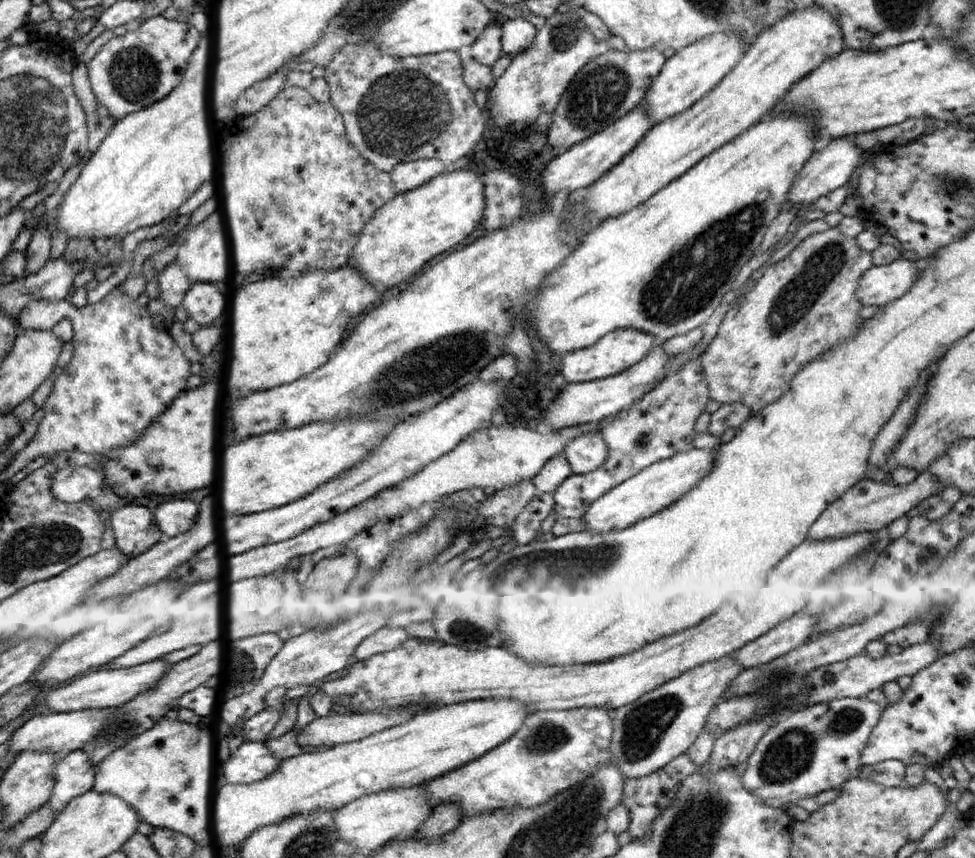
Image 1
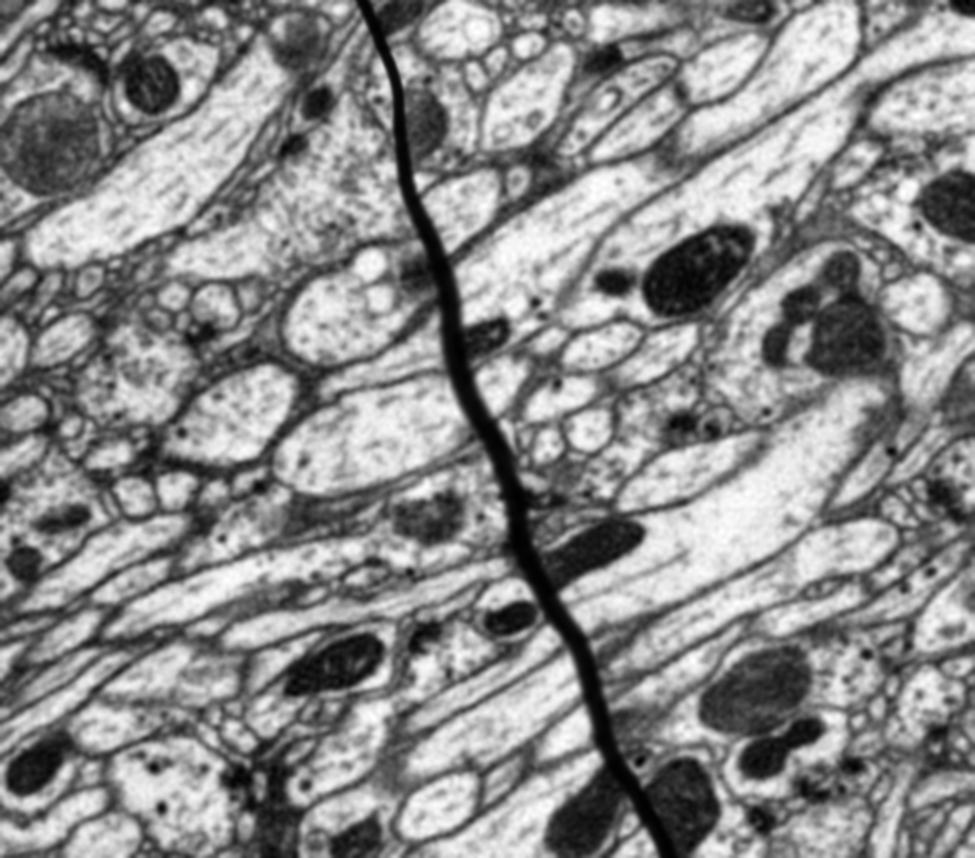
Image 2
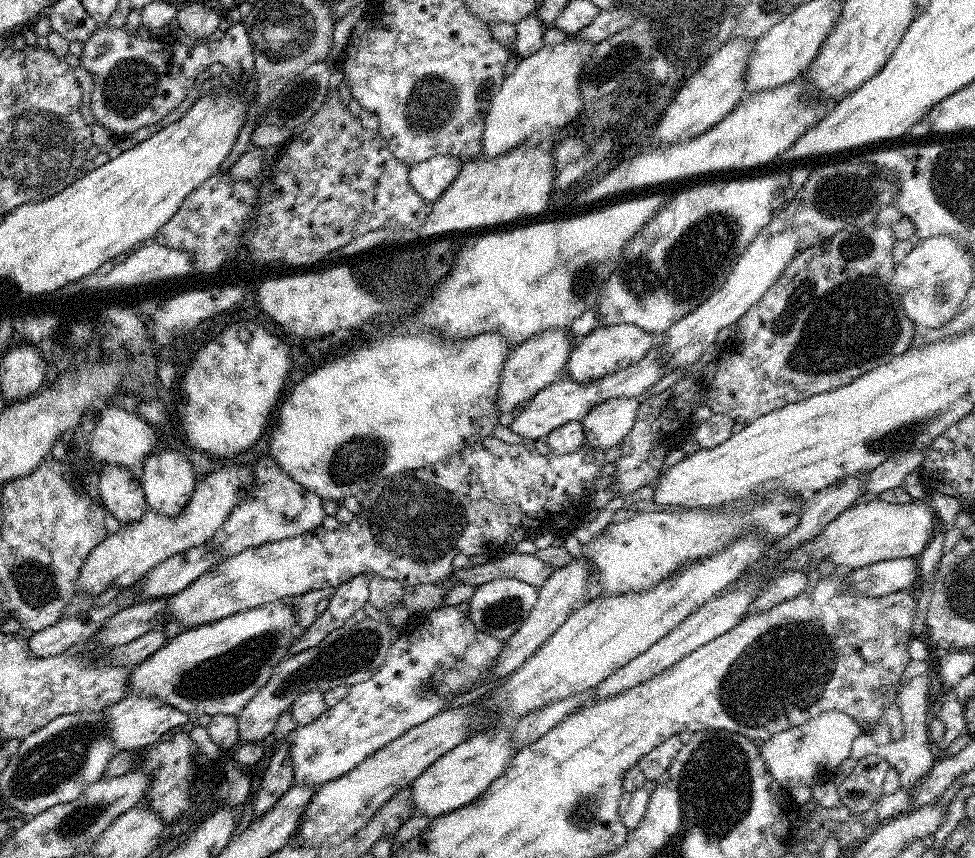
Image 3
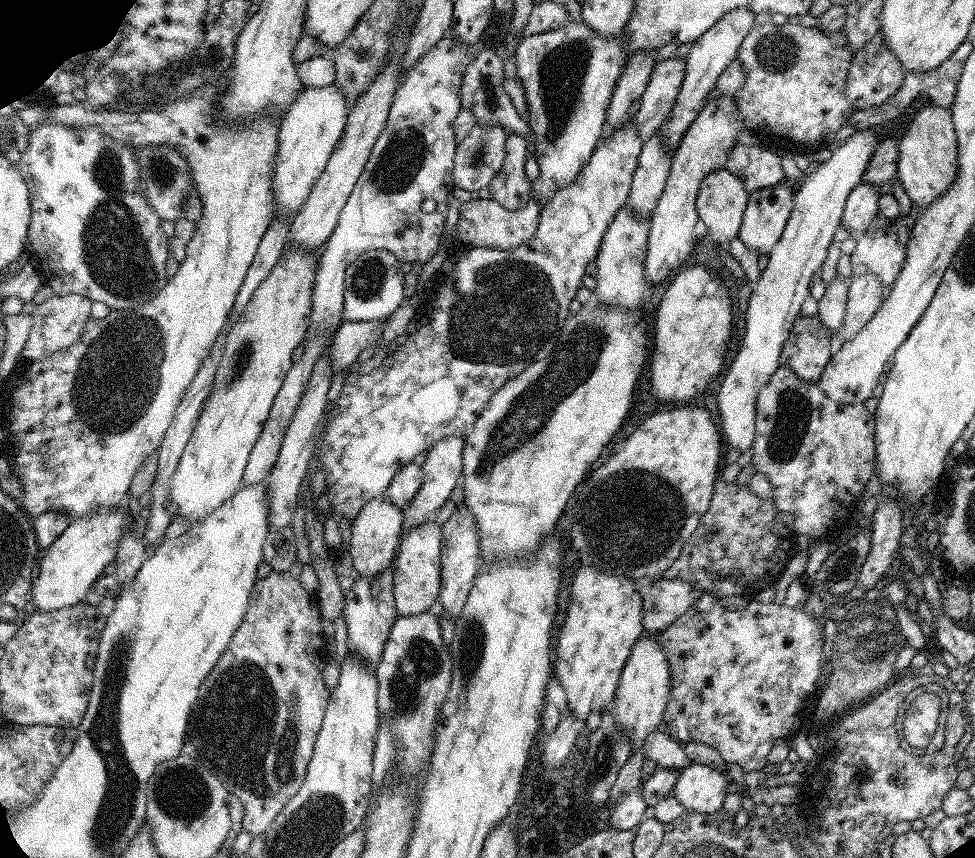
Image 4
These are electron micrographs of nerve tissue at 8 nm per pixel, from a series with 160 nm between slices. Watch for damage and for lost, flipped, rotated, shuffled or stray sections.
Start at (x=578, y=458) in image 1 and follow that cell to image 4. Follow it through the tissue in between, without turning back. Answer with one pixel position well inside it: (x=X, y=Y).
(x=376, y=530)

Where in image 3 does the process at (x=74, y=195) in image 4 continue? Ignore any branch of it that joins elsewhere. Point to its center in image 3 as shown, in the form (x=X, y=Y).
(x=706, y=839)

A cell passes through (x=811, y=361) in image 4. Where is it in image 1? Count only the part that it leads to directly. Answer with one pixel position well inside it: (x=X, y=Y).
(x=204, y=303)

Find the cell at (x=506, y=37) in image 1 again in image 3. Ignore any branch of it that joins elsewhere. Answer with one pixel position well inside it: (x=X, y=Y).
(x=578, y=15)

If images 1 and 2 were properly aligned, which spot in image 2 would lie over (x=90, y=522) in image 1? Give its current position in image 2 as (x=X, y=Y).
(x=93, y=499)

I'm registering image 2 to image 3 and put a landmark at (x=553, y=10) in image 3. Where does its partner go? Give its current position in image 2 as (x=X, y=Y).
(x=521, y=36)

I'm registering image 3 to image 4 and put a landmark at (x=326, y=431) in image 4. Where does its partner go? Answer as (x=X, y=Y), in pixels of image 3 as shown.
(x=613, y=510)

